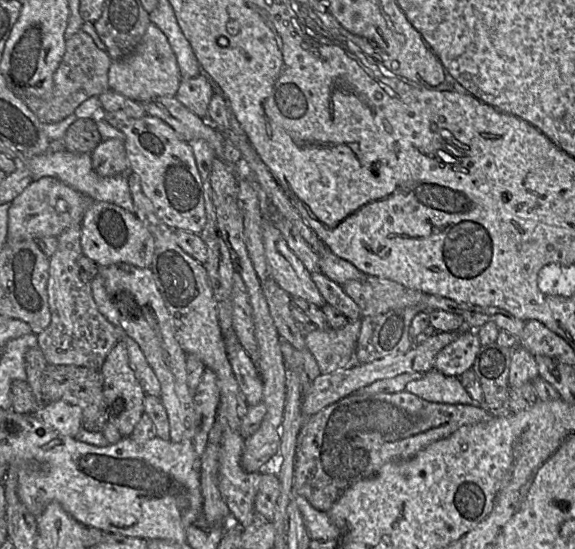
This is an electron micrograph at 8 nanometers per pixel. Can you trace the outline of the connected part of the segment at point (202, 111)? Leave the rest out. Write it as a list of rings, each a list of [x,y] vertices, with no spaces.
[[[200,73],[193,78],[182,78],[175,98],[201,119],[207,119],[208,106],[214,94],[212,83]]]

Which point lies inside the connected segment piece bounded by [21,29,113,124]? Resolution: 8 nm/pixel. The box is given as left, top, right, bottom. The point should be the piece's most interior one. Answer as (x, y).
(82, 73)

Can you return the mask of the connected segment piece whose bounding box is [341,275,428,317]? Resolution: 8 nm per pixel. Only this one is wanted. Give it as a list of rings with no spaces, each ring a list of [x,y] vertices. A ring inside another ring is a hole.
[[[367,275],[362,279],[349,280],[341,286],[359,306],[362,317],[415,306],[428,296],[427,293],[372,275]]]

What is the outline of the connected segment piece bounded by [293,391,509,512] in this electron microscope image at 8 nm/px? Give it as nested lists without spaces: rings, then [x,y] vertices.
[[[397,393],[350,394],[307,417],[300,430],[294,473],[294,494],[304,496],[317,510],[327,512],[346,489],[370,478],[389,462],[413,458],[422,449],[444,439],[464,425],[491,420],[508,411],[489,411],[478,405],[451,405],[426,401],[415,394]]]

